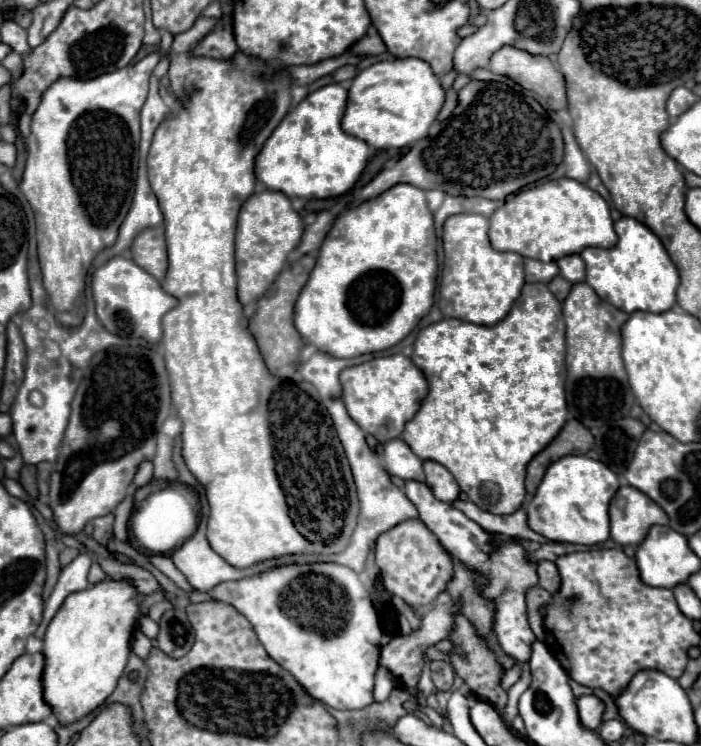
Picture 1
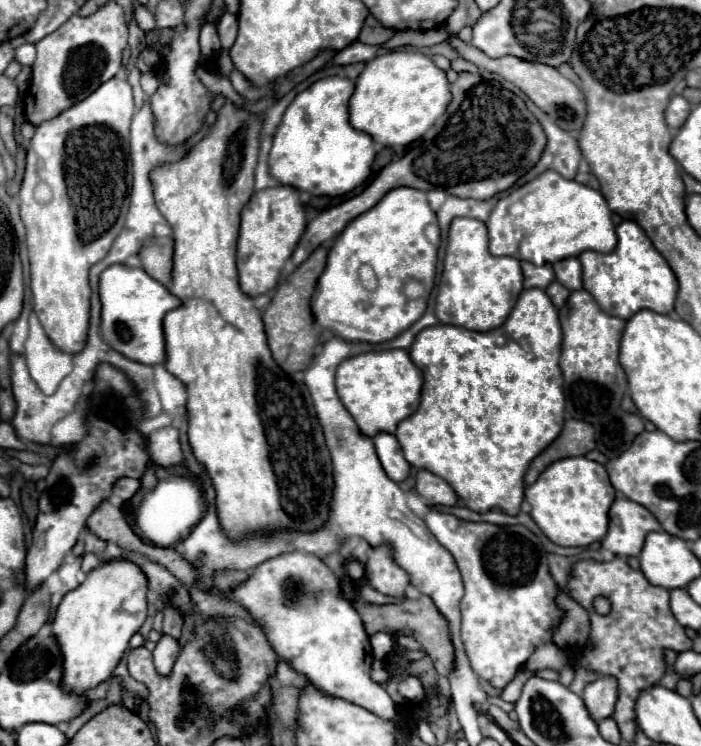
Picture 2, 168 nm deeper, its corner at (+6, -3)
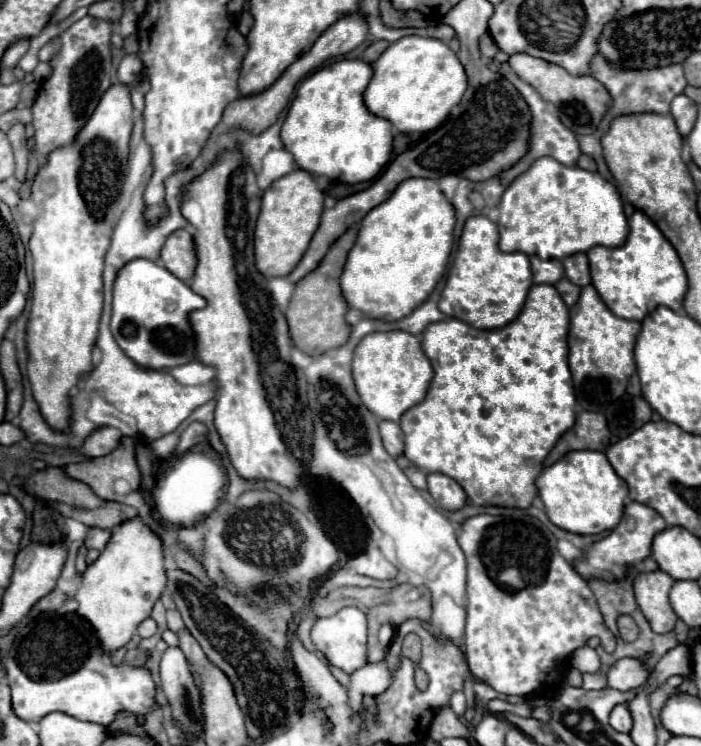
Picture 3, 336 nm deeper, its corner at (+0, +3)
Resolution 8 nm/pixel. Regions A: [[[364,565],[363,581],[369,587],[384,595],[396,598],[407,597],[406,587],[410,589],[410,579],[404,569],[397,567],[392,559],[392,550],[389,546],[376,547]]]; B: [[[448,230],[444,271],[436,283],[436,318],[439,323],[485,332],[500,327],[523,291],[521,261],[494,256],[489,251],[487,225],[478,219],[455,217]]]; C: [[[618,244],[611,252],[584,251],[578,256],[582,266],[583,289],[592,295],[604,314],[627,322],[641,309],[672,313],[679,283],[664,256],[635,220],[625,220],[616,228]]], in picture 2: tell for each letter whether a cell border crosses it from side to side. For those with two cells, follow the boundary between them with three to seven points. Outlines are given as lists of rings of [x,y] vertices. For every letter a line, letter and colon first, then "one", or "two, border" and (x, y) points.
A: one
B: one
C: one

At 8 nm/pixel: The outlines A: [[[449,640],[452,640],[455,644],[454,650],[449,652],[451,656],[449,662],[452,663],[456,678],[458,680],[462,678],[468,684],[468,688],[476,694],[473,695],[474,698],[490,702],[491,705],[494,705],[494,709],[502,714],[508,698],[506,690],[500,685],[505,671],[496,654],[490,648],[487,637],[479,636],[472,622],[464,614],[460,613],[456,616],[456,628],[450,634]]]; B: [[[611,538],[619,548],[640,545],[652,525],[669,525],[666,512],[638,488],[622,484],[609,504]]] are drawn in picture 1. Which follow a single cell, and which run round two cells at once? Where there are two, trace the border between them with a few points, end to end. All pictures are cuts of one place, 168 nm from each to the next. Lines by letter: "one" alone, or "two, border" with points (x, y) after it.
A: one
B: one

